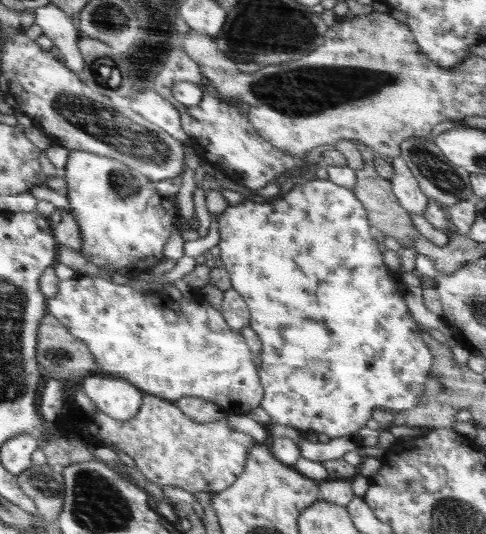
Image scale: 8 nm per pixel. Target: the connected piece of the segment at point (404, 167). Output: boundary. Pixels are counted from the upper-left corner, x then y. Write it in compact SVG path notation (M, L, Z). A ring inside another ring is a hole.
M400 154L389 161L395 170L393 177L389 180L391 191L398 199L398 204L408 214L424 216L424 210L428 210L428 206L430 206L430 198L420 190L417 180Z

